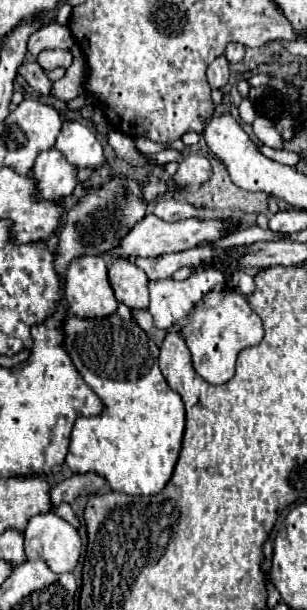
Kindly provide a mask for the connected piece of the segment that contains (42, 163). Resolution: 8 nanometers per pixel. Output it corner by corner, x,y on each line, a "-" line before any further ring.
49,148
41,152
35,160
35,168
31,172
39,182
39,198
59,200
63,196
71,196
77,182
77,168
63,160
63,154
57,148

